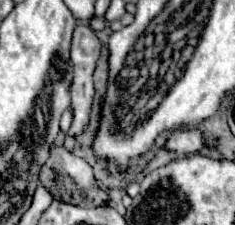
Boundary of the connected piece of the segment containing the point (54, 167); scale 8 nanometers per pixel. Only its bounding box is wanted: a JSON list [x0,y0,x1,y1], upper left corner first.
[40,145,108,207]

